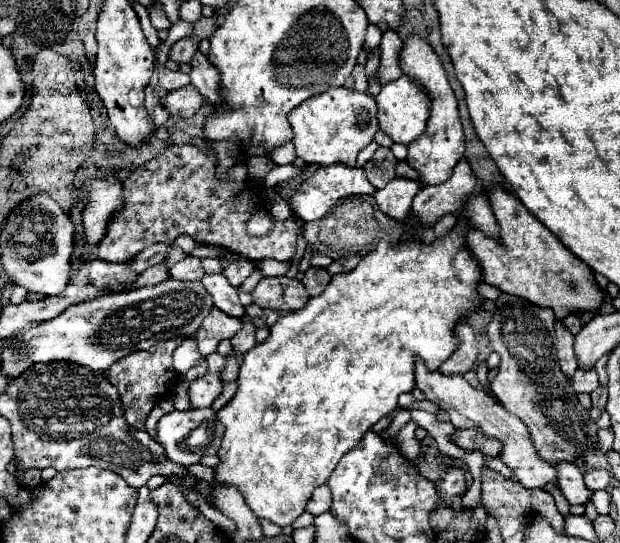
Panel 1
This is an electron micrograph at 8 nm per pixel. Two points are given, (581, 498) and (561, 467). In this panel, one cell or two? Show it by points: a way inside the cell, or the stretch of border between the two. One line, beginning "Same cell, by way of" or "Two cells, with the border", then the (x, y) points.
Same cell, by way of (579, 479)

